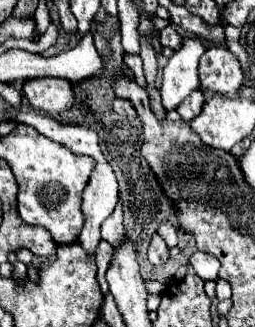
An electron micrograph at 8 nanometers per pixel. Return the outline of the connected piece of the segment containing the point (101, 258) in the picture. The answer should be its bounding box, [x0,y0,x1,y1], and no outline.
[94,240,113,296]

